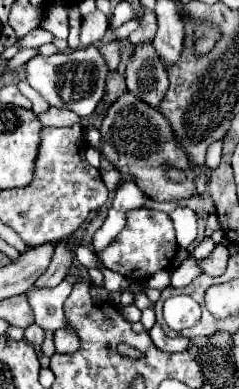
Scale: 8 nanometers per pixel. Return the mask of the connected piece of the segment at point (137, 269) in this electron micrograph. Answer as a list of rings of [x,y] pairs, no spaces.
[[[133,209],[127,213],[127,223],[123,231],[103,251],[97,253],[97,261],[105,269],[111,269],[131,281],[143,283],[157,271],[169,269],[175,255],[177,255],[177,241],[173,221],[169,219],[169,215],[151,209]]]

